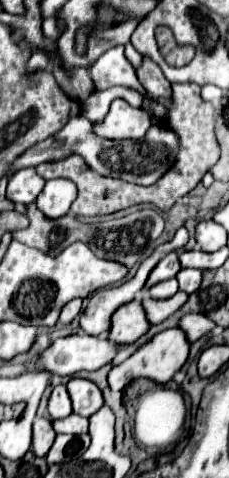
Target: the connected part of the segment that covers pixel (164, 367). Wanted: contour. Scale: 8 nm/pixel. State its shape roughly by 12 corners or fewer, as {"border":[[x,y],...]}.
{"border":[[167,329],[109,373],[115,401],[139,377],[165,385],[187,363],[183,329]]}

